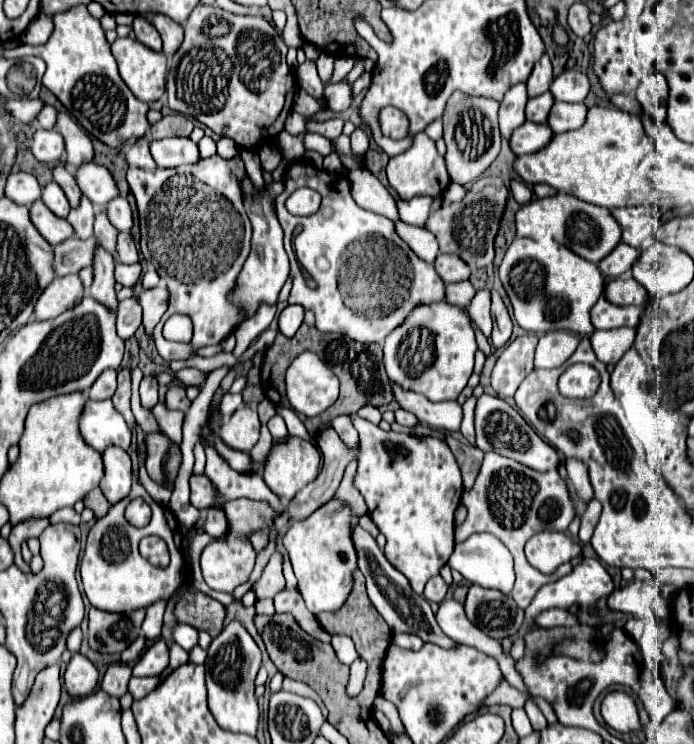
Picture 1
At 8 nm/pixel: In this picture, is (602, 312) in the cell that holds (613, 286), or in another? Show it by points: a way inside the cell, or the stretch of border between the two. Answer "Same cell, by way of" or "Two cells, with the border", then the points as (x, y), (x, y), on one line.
Two cells, with the border (605, 297), (605, 299), (608, 299), (612, 304), (623, 307), (639, 306), (641, 308), (642, 306), (645, 306), (648, 302), (650, 302)

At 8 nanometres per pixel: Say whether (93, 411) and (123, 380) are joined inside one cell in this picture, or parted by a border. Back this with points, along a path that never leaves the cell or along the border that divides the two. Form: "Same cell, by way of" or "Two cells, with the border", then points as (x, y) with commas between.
Two cells, with the border (111, 399), (114, 408), (124, 417), (124, 420), (126, 420), (127, 425), (131, 429), (133, 429)

